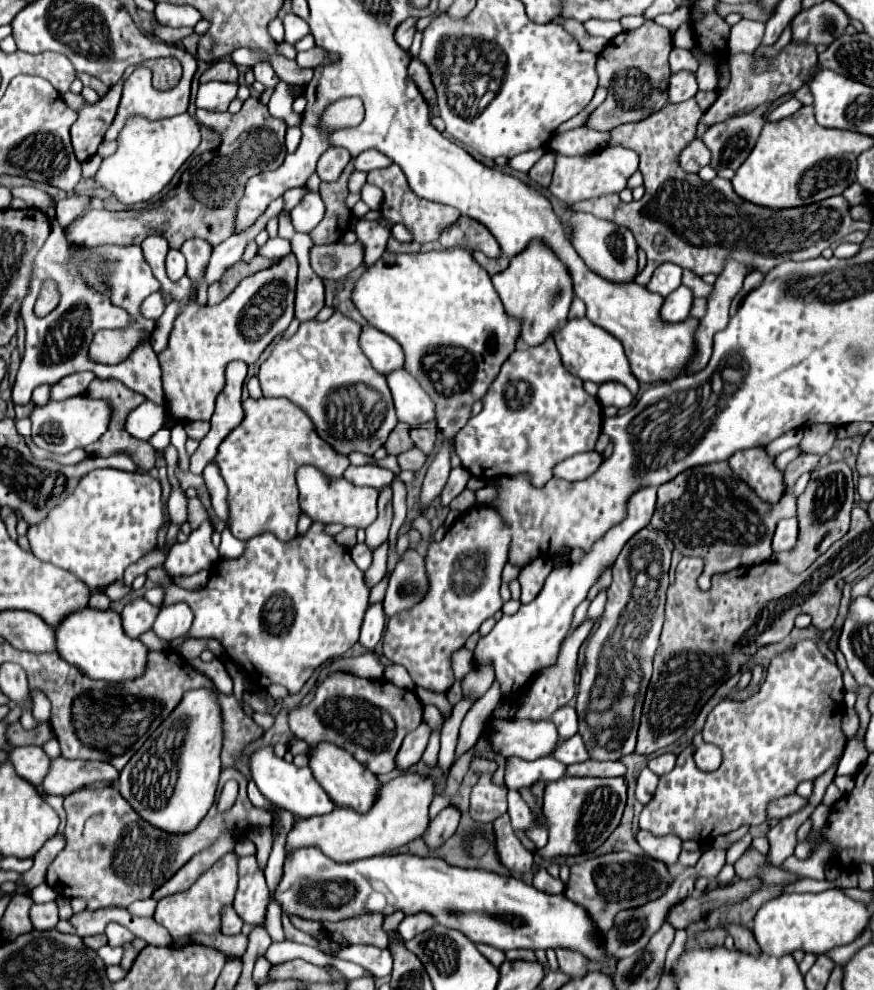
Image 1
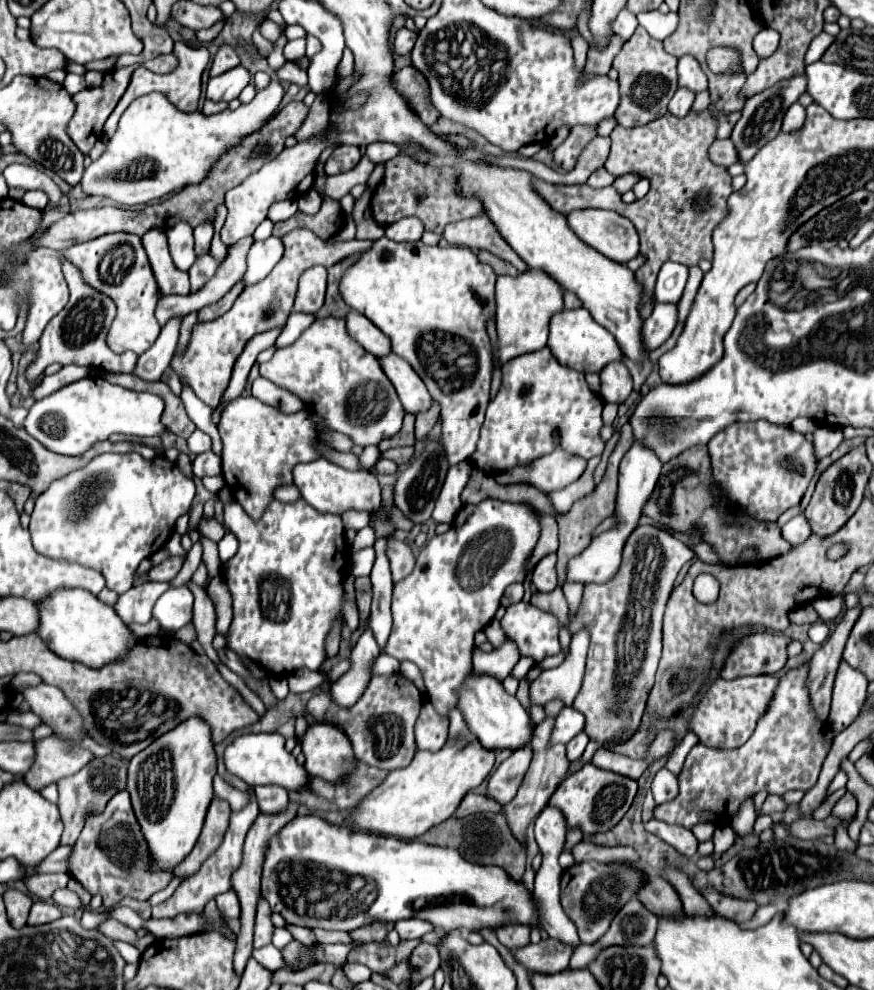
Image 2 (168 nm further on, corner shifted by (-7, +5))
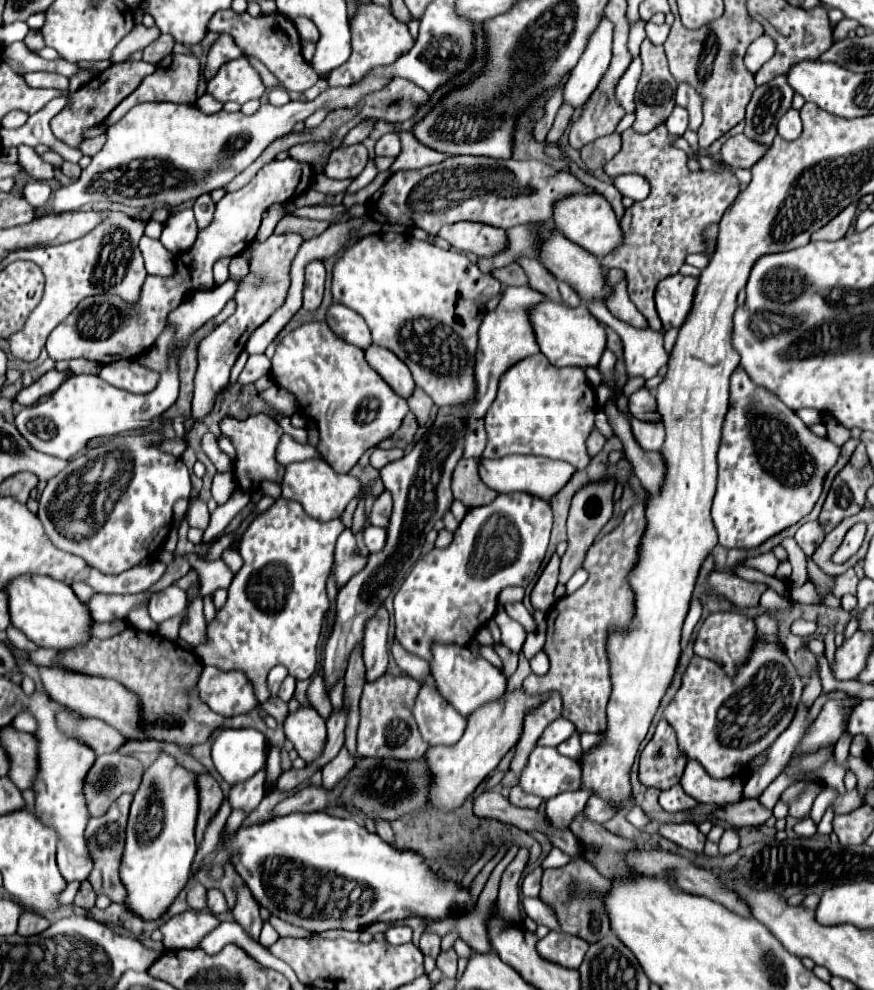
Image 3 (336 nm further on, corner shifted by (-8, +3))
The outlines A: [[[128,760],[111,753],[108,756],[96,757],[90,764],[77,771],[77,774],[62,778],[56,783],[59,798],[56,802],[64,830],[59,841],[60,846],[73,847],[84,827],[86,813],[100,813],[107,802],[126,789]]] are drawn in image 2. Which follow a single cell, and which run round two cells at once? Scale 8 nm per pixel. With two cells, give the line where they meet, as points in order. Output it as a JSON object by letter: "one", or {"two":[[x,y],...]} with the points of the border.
{"A":"one"}

